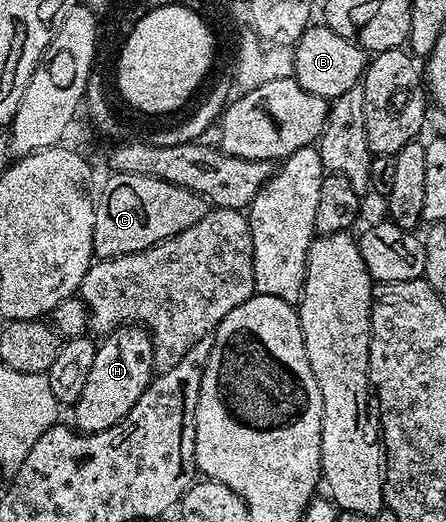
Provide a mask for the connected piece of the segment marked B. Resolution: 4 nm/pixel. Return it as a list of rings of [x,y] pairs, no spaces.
[[[325,25],[315,26],[308,26],[303,36],[294,44],[293,78],[299,82],[301,89],[330,101],[341,97],[341,93],[349,93],[349,89],[360,86],[363,73],[367,69],[369,55],[353,41],[345,37],[337,37],[333,29]]]

